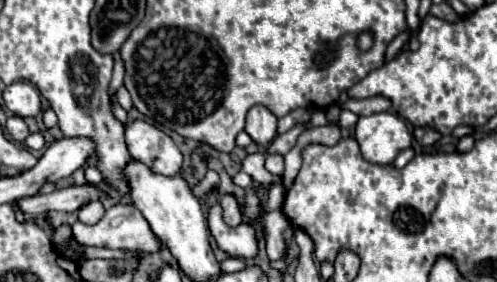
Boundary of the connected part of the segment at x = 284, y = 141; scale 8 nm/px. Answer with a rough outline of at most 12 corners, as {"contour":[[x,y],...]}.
{"contour":[[298,124],[272,140],[266,154],[288,154],[300,132],[308,128]]}

